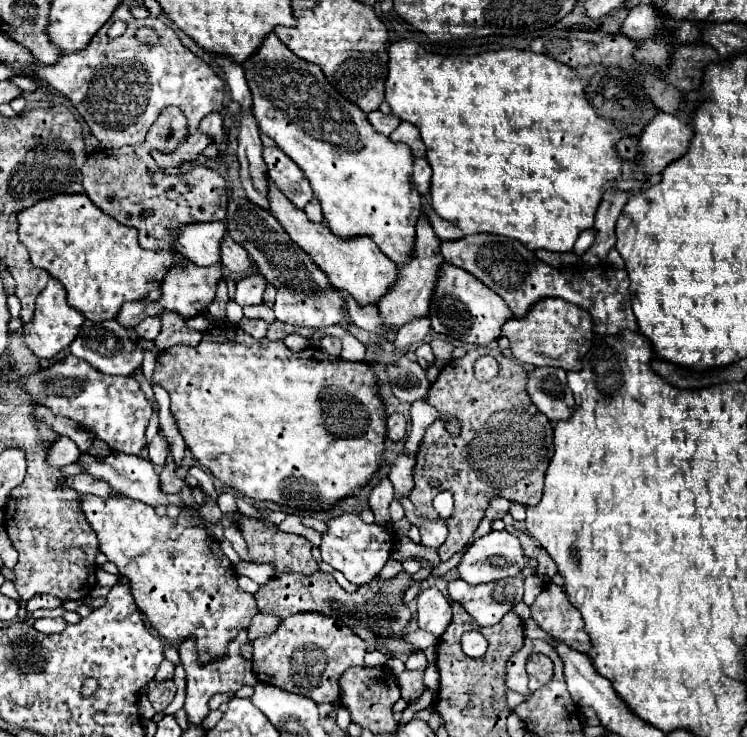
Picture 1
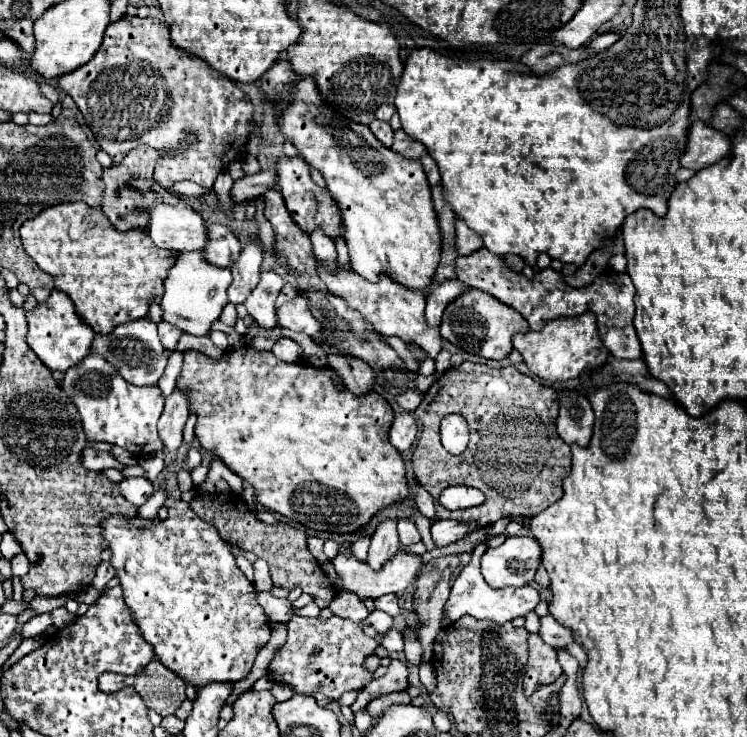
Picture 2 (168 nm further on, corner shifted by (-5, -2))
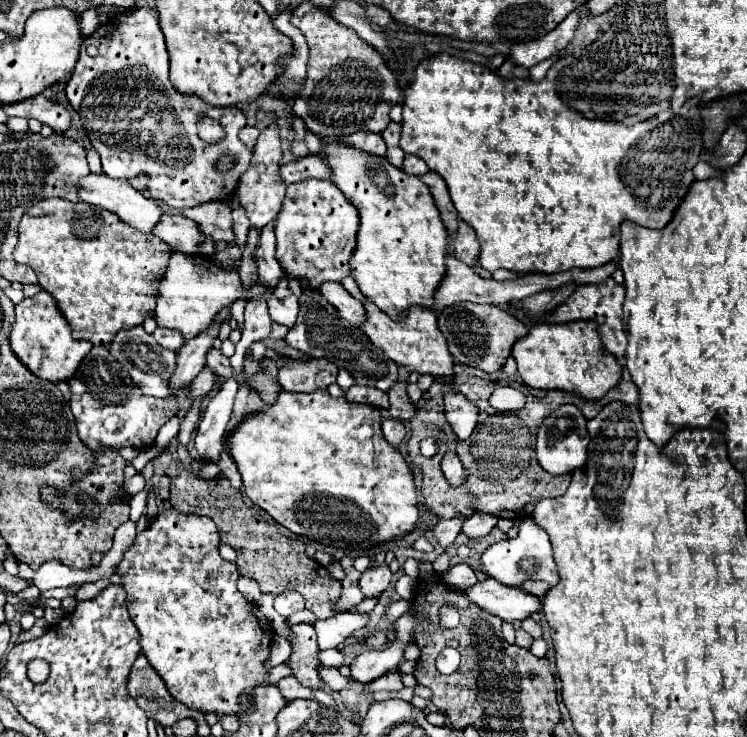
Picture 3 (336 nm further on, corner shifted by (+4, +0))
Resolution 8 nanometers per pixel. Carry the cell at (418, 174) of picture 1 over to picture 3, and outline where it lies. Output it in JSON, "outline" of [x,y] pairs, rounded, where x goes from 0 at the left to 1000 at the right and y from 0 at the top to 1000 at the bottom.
{"outline":[[[544,210],[544,213],[541,213],[541,227],[538,227],[538,232],[546,235],[546,237],[562,240],[562,237],[573,235],[573,224],[570,224],[565,216],[554,213],[554,210]]]}

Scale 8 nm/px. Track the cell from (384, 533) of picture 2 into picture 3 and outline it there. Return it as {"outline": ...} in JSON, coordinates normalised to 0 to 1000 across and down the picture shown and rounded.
{"outline":[[[509,767],[503,772],[490,772],[482,786],[482,799],[487,810],[506,810],[519,799],[522,786],[525,786],[525,777],[517,767]]]}

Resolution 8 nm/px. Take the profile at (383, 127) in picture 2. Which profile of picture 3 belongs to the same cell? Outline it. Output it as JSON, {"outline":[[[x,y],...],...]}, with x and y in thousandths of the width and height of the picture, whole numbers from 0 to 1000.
{"outline":[[[479,178],[479,180],[471,180],[471,183],[458,186],[458,194],[461,194],[461,197],[474,197],[477,202],[482,202],[482,205],[487,205],[487,208],[498,208],[498,210],[517,213],[514,189],[511,189],[511,183],[506,183],[506,180]]]}

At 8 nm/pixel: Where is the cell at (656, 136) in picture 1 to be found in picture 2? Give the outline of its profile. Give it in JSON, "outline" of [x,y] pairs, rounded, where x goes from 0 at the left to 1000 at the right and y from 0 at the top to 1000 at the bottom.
{"outline":[[[928,164],[928,170],[922,172],[922,189],[917,205],[912,208],[912,227],[933,232],[976,210],[976,202],[979,197],[973,183],[957,178],[941,164]]]}

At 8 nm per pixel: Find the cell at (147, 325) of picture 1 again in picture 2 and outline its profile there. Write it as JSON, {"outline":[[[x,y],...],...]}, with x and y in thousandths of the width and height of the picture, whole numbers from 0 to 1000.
{"outline":[[[213,436],[210,444],[213,444],[213,460],[216,460],[216,468],[218,468],[221,474],[232,476],[234,468],[237,468],[237,463],[240,463],[240,455],[242,455],[245,449],[237,446],[237,444],[232,444],[232,441],[226,441],[226,438],[221,438],[221,436]]]}

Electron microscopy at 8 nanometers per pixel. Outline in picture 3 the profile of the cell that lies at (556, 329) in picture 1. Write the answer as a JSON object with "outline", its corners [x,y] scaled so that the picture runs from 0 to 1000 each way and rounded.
{"outline":[[[766,436],[766,438],[718,438],[704,457],[688,465],[685,482],[693,493],[693,506],[701,522],[728,531],[758,531],[776,536],[779,541],[806,541],[833,514],[833,495],[809,474],[798,436]]]}

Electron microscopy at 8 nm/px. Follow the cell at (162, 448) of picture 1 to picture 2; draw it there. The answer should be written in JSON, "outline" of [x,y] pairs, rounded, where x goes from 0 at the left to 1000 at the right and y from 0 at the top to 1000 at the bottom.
{"outline":[[[234,528],[234,533],[221,544],[221,555],[218,555],[213,574],[210,574],[213,596],[218,598],[221,615],[232,615],[242,607],[242,598],[245,598],[242,585],[245,585],[250,566],[253,566],[250,541],[240,528]]]}

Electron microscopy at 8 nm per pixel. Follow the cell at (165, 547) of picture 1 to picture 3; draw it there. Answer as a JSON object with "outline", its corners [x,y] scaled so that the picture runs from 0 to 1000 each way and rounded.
{"outline":[[[220,691],[198,718],[182,726],[179,739],[166,750],[155,777],[163,783],[163,796],[171,805],[171,832],[187,856],[190,886],[217,919],[222,935],[252,962],[300,973],[327,967],[321,946],[329,946],[335,962],[340,962],[335,940],[348,929],[359,929],[359,908],[353,908],[353,900],[361,891],[367,856],[345,821],[332,818],[316,799],[316,767],[295,756],[292,737],[295,726],[281,701]]]}

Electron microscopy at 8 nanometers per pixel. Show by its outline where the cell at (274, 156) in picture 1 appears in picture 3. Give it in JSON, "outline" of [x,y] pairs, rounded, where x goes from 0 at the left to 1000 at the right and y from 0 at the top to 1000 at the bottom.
{"outline":[[[412,243],[386,251],[378,284],[369,297],[369,351],[391,379],[407,379],[418,392],[431,384],[458,384],[469,373],[466,354],[477,335],[482,292],[444,246]]]}

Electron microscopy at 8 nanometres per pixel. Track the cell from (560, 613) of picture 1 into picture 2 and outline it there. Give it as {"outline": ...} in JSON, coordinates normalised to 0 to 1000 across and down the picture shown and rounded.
{"outline":[[[738,834],[724,837],[724,853],[722,862],[730,872],[735,872],[738,878],[762,878],[764,872],[770,872],[767,867],[767,856],[762,856],[762,851],[756,851],[754,845],[746,845],[746,840],[740,843]]]}

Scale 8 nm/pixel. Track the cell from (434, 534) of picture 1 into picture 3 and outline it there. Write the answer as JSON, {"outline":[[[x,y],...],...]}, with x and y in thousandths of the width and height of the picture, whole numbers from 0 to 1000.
{"outline":[[[635,696],[632,701],[624,704],[618,723],[632,729],[632,731],[635,729],[651,729],[664,715],[664,707],[667,707],[667,701],[659,701],[659,699],[651,699],[651,696]]]}

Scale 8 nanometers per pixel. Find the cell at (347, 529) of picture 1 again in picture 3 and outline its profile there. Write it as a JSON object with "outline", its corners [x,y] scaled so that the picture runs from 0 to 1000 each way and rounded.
{"outline":[[[383,802],[378,807],[372,807],[367,813],[367,826],[375,832],[375,834],[391,834],[396,829],[404,829],[408,826],[408,814],[402,805],[396,802]]]}

